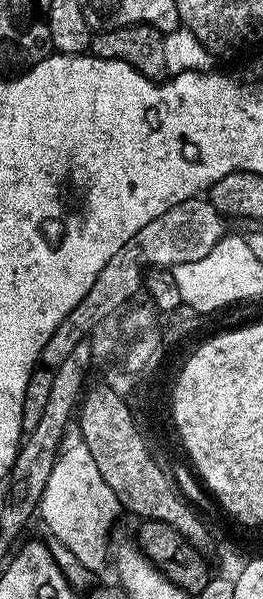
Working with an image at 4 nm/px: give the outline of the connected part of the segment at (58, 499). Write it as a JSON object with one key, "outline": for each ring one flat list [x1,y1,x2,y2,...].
{"outline":[[80,441,67,445,58,454,38,505,39,517,42,517,52,540,63,543,74,552,79,563,99,575,109,565,111,544,107,537,119,511,120,501,104,482,91,451]]}

